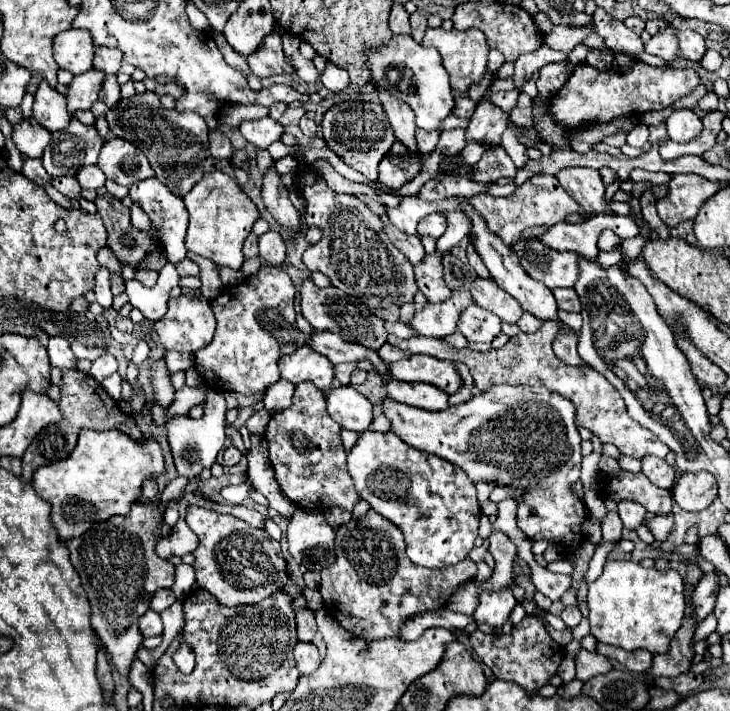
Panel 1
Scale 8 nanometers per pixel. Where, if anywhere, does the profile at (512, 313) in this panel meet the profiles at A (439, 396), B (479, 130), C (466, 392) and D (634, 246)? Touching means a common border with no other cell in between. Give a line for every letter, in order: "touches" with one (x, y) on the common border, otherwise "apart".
A: apart
B: apart
C: apart
D: apart

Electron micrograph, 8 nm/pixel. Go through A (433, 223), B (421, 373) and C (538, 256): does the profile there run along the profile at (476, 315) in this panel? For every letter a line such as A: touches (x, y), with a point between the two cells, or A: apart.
A: apart
B: apart
C: apart

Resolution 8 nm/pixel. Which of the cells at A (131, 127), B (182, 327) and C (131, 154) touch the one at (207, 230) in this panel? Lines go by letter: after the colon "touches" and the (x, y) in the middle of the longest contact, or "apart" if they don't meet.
A: touches (197, 181)
B: apart
C: apart

